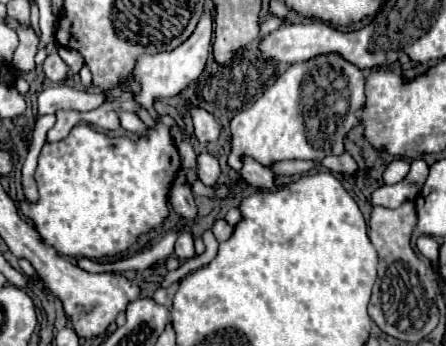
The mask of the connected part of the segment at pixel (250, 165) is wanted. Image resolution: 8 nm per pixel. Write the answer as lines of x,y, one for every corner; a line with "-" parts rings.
251,158
243,160
243,168
239,170
239,176
251,188
257,188
257,190
271,190
273,184
275,184
275,178
277,178
277,174
271,168
265,168

